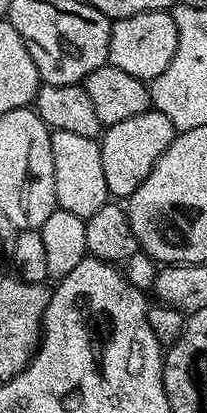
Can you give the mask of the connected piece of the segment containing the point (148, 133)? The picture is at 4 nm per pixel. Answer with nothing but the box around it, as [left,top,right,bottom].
[99,110,178,198]

